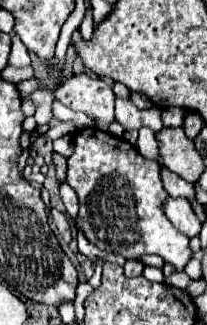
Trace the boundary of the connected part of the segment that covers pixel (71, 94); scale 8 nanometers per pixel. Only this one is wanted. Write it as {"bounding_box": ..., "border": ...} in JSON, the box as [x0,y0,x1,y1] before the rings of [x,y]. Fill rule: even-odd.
{"bounding_box":[16,75,114,131],"border":[[[72,75],[64,83],[54,83],[52,79],[37,79],[32,77],[16,84],[21,98],[29,96],[40,87],[52,90],[54,97],[74,111],[86,113],[98,131],[108,131],[114,121],[114,93],[102,81],[94,81],[88,75]]]}

